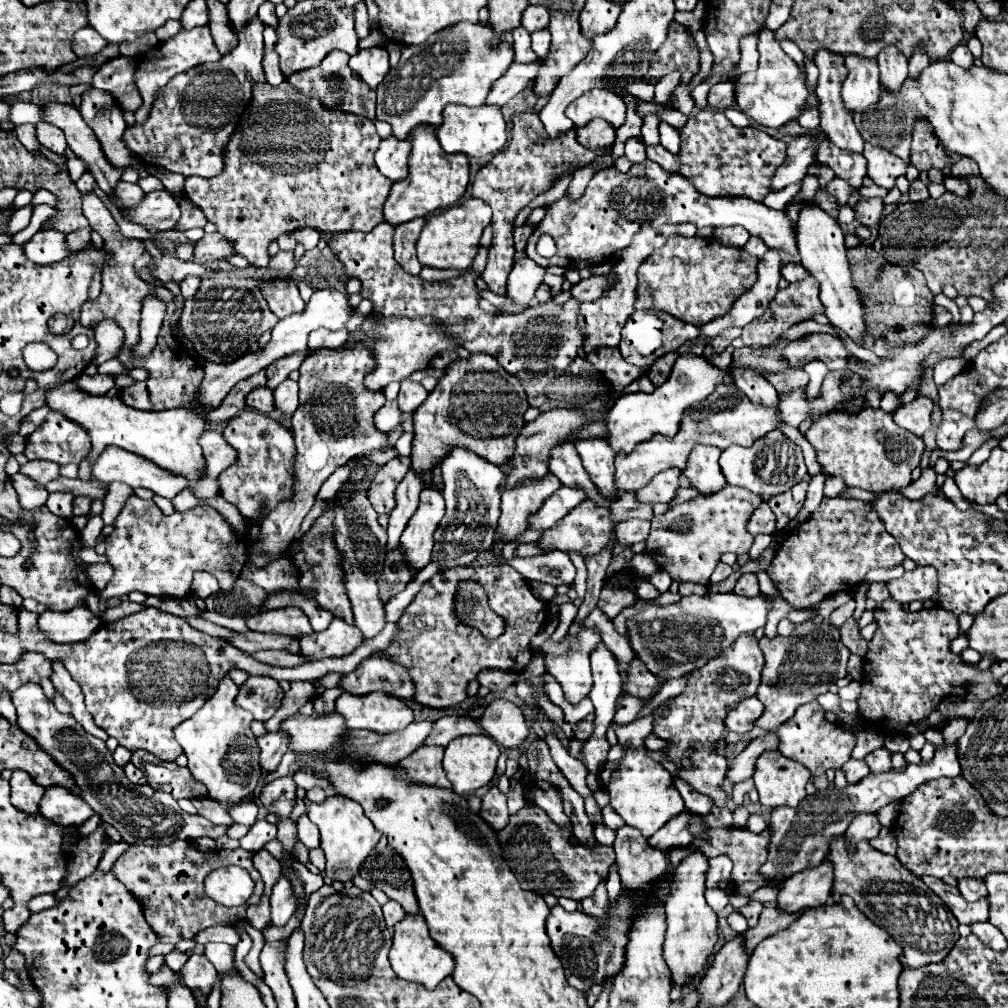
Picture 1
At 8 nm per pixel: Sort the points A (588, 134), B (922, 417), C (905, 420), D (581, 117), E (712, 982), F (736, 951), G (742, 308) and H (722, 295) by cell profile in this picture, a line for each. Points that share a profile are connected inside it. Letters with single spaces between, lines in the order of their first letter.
A
B C
D
E F
G
H

